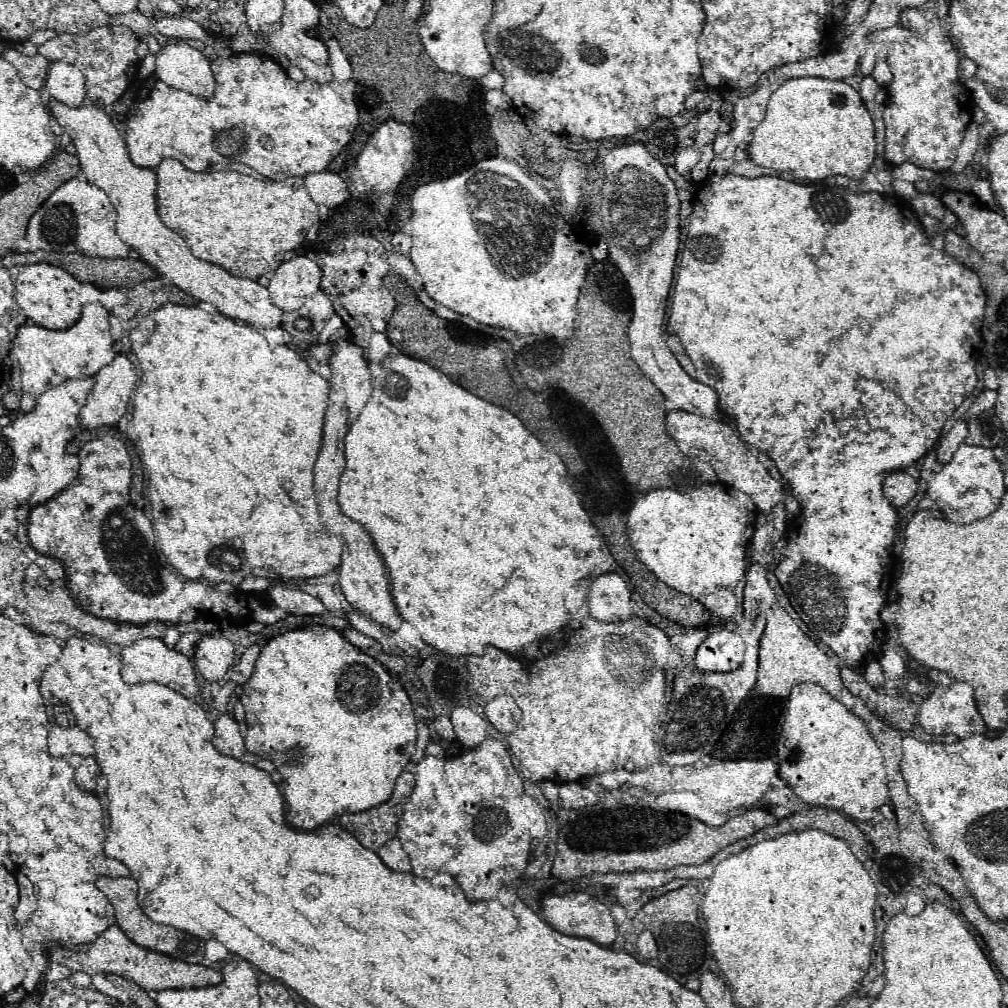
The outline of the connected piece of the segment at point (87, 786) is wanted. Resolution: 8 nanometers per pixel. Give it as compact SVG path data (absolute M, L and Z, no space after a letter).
M87 757L83 761L83 765L77 769L77 775L75 775L75 783L85 789L85 791L93 791L93 783L95 783L95 777L97 777L97 771L99 771L99 765L95 763L93 757Z

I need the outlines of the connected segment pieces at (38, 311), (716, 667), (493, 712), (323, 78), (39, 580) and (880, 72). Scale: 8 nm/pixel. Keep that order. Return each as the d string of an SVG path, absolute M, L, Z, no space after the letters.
M25 265L15 283L15 301L29 323L45 329L69 329L79 321L83 311L83 305L79 301L79 289L81 283L57 265Z
M713 629L699 645L693 665L701 671L733 671L743 663L745 643L731 629Z
M497 695L485 705L485 717L497 731L501 731L503 735L511 735L521 719L521 709L511 695Z
M297 57L297 59L295 59L295 67L299 67L299 69L307 75L307 79L311 79L311 81L315 81L315 83L327 83L327 81L333 79L327 65L313 63L313 61L305 59L305 57Z
M33 563L33 565L29 565L27 571L25 571L25 583L27 583L27 585L43 585L43 587L47 587L47 585L49 585L49 579L47 579L45 573Z
M877 61L875 65L875 71L873 71L873 79L879 83L879 85L889 85L893 81L893 75L891 75L891 69L885 61Z

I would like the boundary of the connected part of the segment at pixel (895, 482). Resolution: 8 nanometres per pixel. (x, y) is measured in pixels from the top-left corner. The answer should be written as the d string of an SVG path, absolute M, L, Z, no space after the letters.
M895 471L885 479L885 495L899 509L907 505L917 493L917 481L907 471Z

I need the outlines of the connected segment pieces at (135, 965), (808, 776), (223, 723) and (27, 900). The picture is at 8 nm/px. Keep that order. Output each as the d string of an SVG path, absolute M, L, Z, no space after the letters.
M117 925L107 927L93 943L87 951L71 951L67 947L61 945L53 945L47 949L47 955L53 963L61 963L67 965L71 971L83 971L89 975L97 975L97 973L117 973L133 983L137 983L139 987L143 987L145 991L163 991L163 989L183 989L183 987L205 987L205 985L215 985L223 979L223 975L215 969L203 967L203 965L191 965L179 959L173 959L169 955L151 951L151 949L143 949L141 945L133 943L131 939L127 939L123 935L123 931Z
M799 683L789 697L779 743L779 775L807 805L829 807L855 821L871 821L889 799L885 759L867 725L821 685Z
M229 715L219 717L217 725L215 725L215 741L213 745L229 757L237 757L241 759L245 753L245 739L239 731L239 725L235 719L231 719Z
M17 873L17 883L19 883L19 905L15 909L15 919L17 923L25 923L29 915L37 909L37 893L23 873Z

